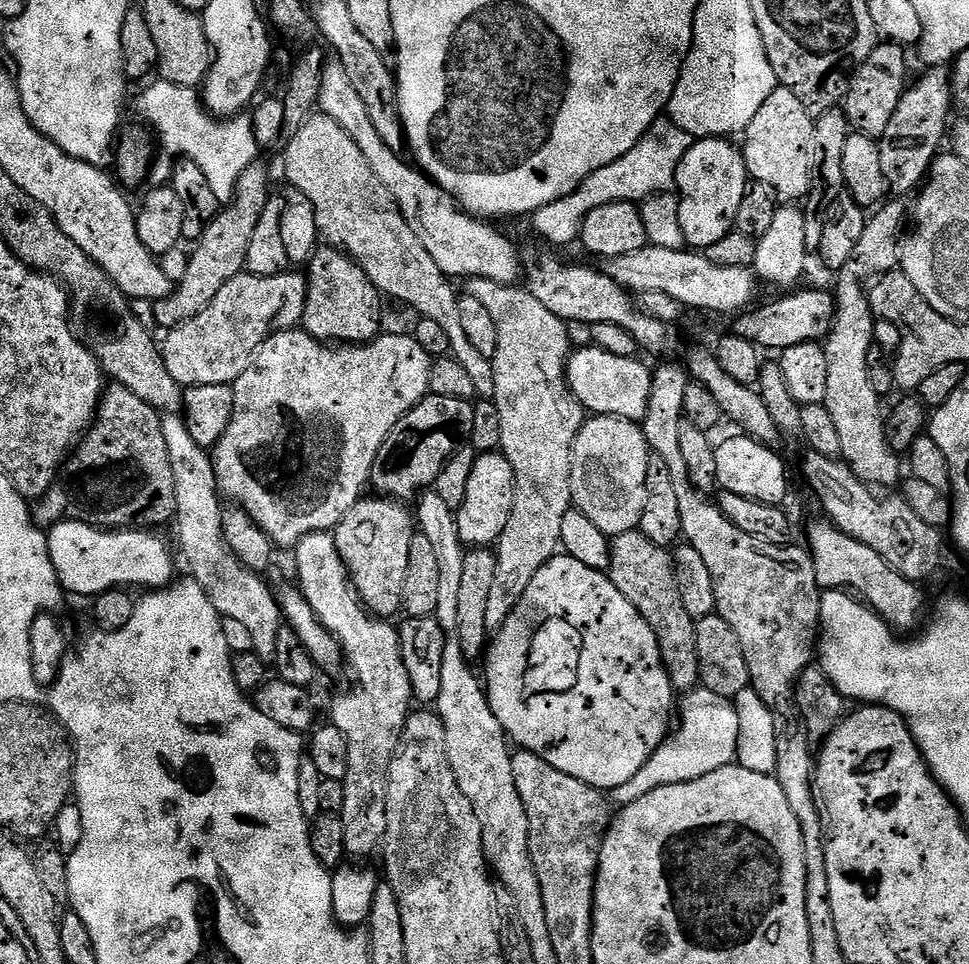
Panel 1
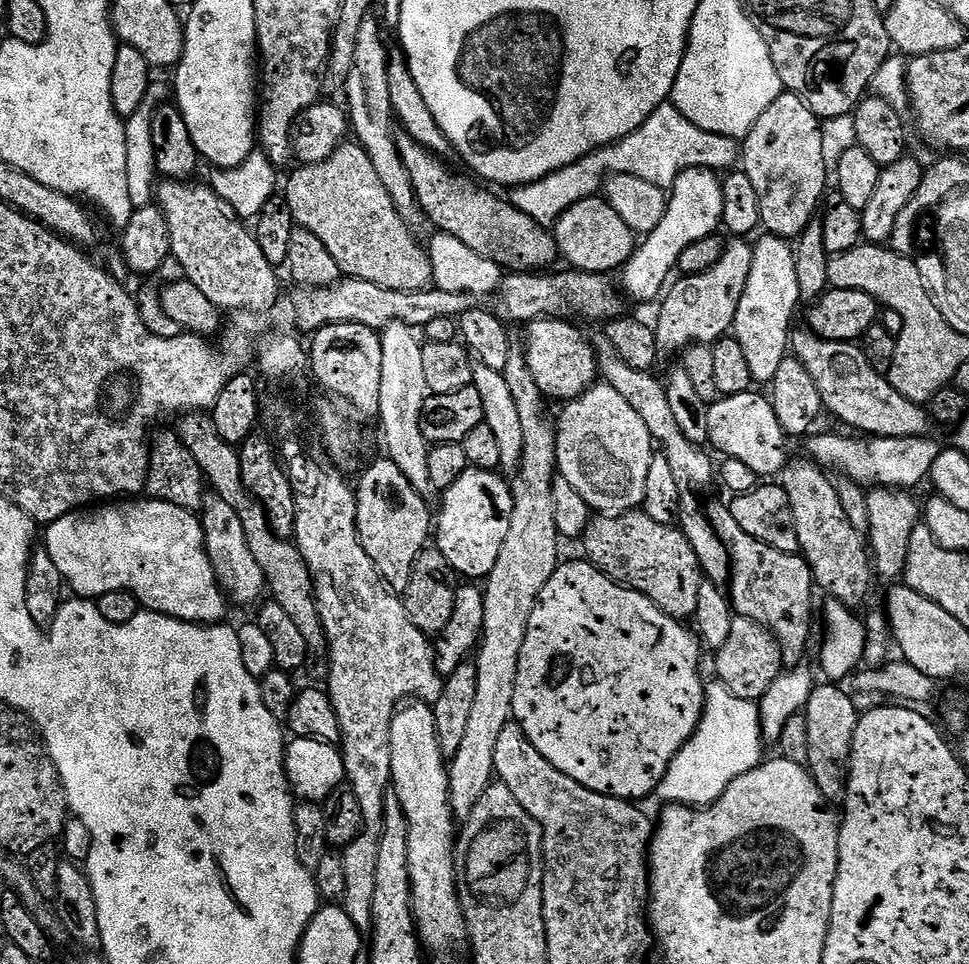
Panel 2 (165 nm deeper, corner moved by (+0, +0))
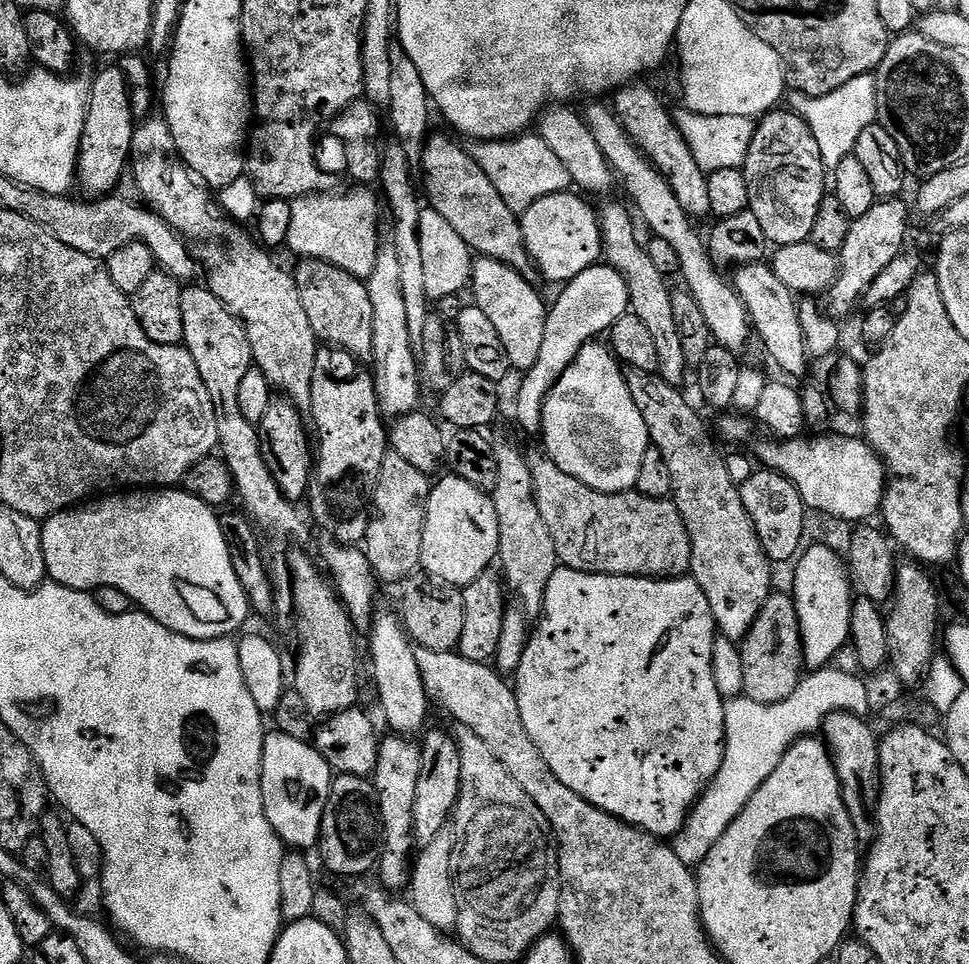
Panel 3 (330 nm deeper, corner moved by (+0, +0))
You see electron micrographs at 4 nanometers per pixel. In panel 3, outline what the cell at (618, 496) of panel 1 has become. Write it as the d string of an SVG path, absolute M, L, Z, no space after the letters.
M600 342L585 344L574 362L556 379L556 385L544 399L542 448L558 470L578 478L578 482L596 492L631 492L638 482L638 473L642 471L642 458L646 458L650 446L648 427L646 418L642 418L642 410L634 406L625 369L605 345L604 348Z

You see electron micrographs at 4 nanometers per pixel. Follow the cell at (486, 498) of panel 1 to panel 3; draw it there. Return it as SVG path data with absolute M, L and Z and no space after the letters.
M444 474L440 481L431 485L428 503L424 506L424 533L422 534L422 550L420 551L420 568L427 575L441 580L444 584L452 584L458 589L465 589L476 579L493 567L500 554L498 538L498 518L492 505L489 493L481 488L470 486L462 478Z

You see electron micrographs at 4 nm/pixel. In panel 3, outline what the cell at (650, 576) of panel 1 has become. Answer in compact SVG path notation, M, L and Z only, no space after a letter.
M543 451L528 456L532 471L532 493L546 530L554 540L557 561L579 572L600 572L603 576L651 576L671 578L685 575L692 566L692 543L682 514L671 499L650 498L637 492L596 492L570 474L556 468Z

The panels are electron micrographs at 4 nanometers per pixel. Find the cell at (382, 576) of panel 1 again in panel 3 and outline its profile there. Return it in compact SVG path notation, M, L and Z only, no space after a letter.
M385 455L376 479L376 489L372 492L368 529L362 545L373 573L383 583L385 580L388 584L399 585L420 568L424 506L428 503L429 491L429 473L414 470L414 466L410 466L410 462L405 462L400 456Z

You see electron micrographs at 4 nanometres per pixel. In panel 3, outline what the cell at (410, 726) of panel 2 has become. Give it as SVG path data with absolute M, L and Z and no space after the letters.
M395 615L379 616L375 617L376 629L372 632L372 676L376 679L376 696L380 699L380 708L393 733L419 733L425 727L423 724L428 716L430 701L424 688L424 676L418 670L416 648L404 631L403 623Z

